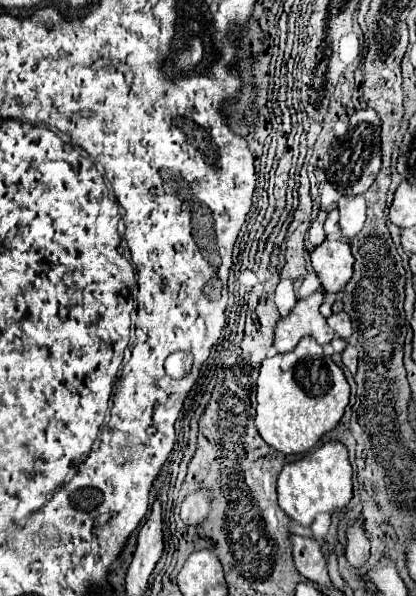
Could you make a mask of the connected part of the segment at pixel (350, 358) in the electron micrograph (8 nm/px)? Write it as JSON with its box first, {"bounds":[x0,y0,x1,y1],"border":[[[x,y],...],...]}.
{"bounds":[343,346,357,374],"border":[[[347,346],[347,348],[343,350],[343,364],[345,364],[345,368],[347,368],[351,374],[357,372],[357,350],[355,350],[353,346]]]}

